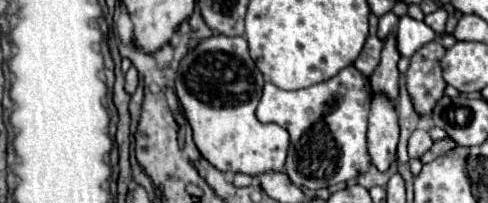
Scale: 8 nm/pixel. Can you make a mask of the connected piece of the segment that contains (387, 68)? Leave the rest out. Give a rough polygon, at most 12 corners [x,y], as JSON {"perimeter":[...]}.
{"perimeter":[[396,32],[384,40],[380,64],[370,76],[374,92],[398,96]]}

